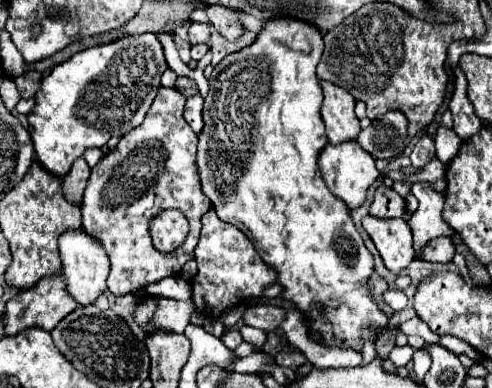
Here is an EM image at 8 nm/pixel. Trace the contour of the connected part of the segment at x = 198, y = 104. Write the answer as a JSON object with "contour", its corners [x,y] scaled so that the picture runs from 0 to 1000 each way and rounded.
{"contour":[[[409,245],[384,250],[380,271],[376,271],[376,307],[380,307],[380,317],[388,322],[388,332],[400,348],[409,348],[409,338],[413,338],[413,296],[409,296],[409,286],[413,286],[413,250]]]}

